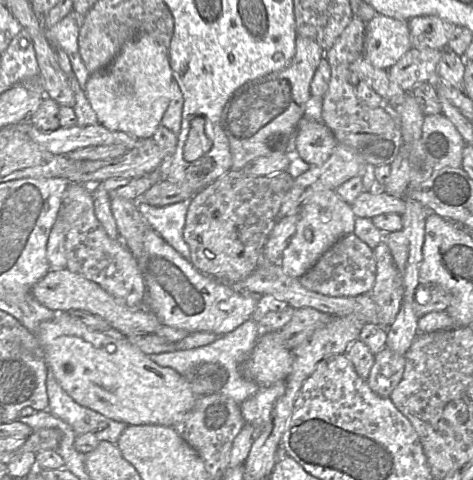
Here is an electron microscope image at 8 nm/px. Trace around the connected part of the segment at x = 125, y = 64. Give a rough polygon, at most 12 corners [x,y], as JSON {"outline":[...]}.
{"outline":[[148,34],[90,74],[97,124],[151,139],[175,82]]}

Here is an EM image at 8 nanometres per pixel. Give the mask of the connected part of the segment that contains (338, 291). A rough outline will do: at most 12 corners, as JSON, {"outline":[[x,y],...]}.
{"outline":[[340,238],[299,277],[331,297],[370,294],[373,249]]}

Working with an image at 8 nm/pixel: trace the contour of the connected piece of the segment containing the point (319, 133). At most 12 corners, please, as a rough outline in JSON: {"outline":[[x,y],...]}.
{"outline":[[303,117],[294,155],[321,166],[337,141],[322,122]]}

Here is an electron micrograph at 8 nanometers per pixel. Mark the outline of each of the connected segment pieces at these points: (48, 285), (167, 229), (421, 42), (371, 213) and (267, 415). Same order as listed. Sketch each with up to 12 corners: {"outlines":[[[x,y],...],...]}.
{"outlines":[[[49,270],[31,290],[56,313],[83,311],[124,336],[162,324],[69,270]],[[137,201],[148,227],[187,260],[189,202],[154,207]],[[433,15],[408,20],[412,47],[447,48],[454,25]],[[383,190],[362,192],[356,218],[403,214],[406,200]],[[286,380],[260,387],[241,404],[246,424],[263,428],[272,420]]]}

